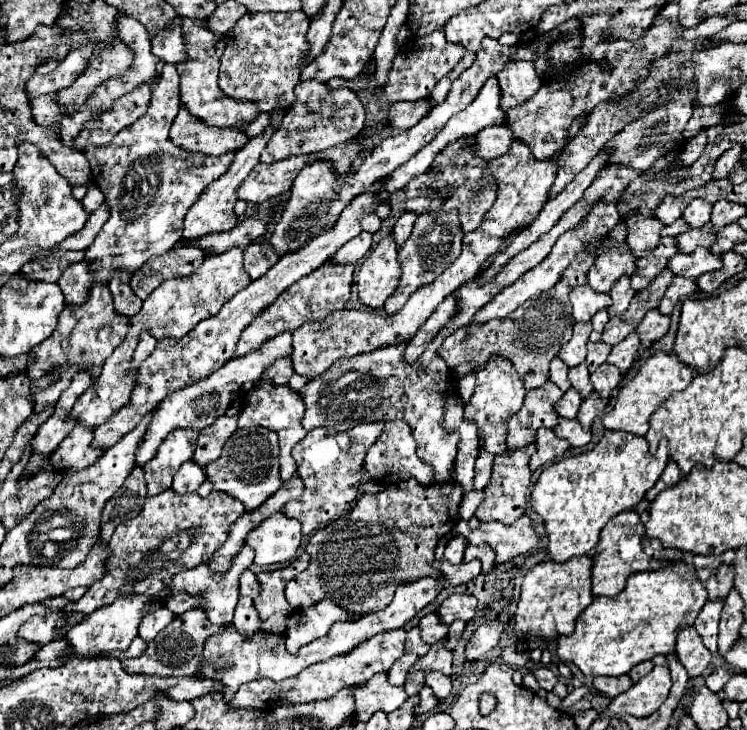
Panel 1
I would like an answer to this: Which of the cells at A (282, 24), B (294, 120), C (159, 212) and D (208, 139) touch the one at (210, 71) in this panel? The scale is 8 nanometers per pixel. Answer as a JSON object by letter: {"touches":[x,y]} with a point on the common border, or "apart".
{"A":{"touches":[220,88]},"B":"apart","C":{"touches":[179,84]},"D":{"touches":[203,121]}}

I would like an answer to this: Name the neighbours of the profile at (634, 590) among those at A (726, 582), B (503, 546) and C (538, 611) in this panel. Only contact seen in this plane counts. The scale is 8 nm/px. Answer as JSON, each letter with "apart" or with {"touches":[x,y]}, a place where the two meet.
{"A":{"touches":[701,582]},"B":"apart","C":{"touches":[576,620]}}

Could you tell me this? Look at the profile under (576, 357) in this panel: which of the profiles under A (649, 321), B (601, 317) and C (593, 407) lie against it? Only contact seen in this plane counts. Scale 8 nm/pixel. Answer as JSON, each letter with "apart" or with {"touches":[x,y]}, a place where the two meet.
{"A":"apart","B":{"touches":[591,330]},"C":"apart"}

